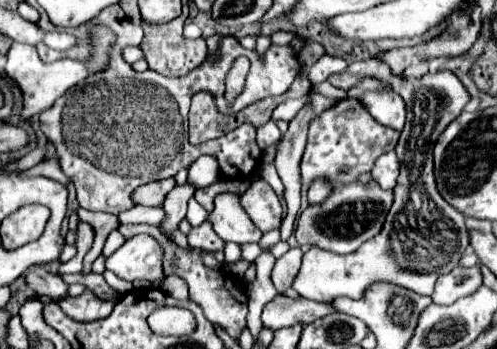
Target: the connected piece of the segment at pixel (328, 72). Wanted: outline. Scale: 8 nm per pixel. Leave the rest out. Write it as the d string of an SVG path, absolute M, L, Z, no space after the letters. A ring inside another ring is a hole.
M329 53L321 55L321 59L317 59L317 63L311 67L309 71L309 79L313 85L329 79L333 73L343 73L347 69L347 61L343 57L333 57Z

